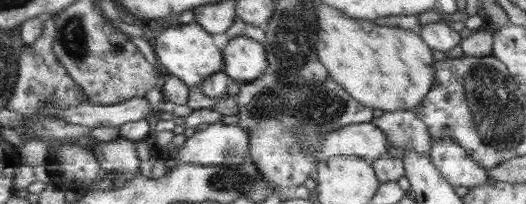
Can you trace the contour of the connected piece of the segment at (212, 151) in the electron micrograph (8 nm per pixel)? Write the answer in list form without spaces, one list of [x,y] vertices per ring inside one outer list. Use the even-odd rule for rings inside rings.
[[[222,122],[208,126],[206,129],[195,132],[186,138],[181,148],[175,155],[168,158],[175,165],[191,163],[195,168],[198,166],[223,166],[239,165],[247,158],[251,137],[239,125],[225,125]]]

